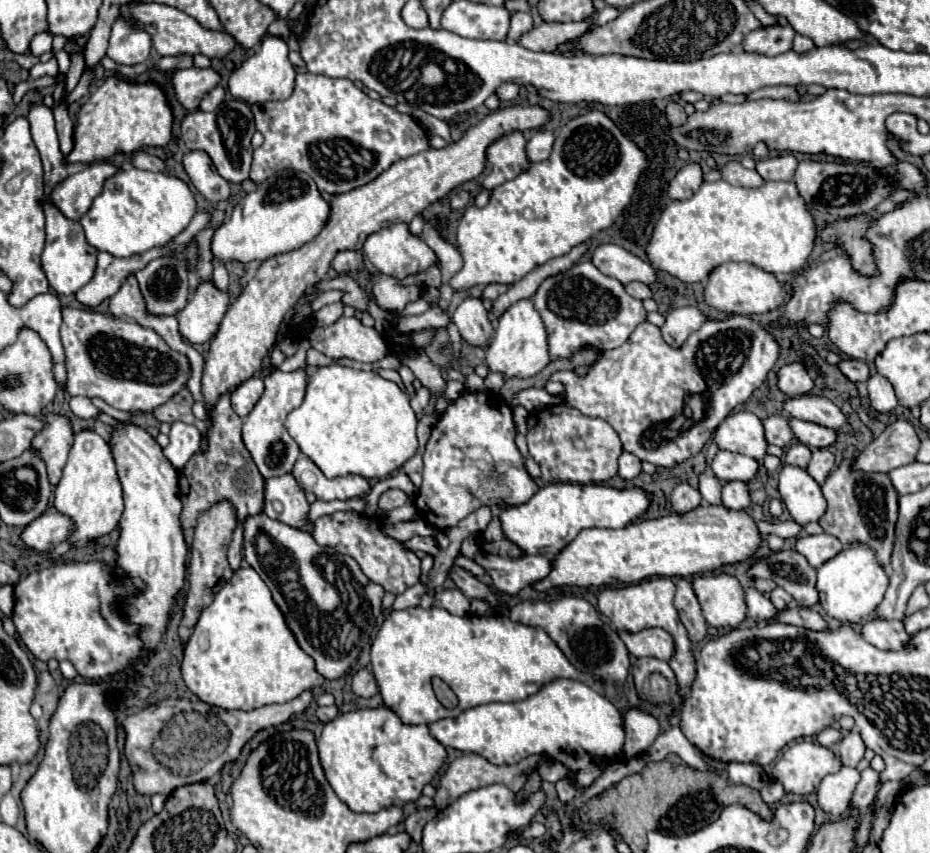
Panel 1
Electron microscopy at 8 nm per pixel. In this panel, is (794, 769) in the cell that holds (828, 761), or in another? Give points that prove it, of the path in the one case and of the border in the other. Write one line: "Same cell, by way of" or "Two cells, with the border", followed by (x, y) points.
Same cell, by way of (811, 764)

